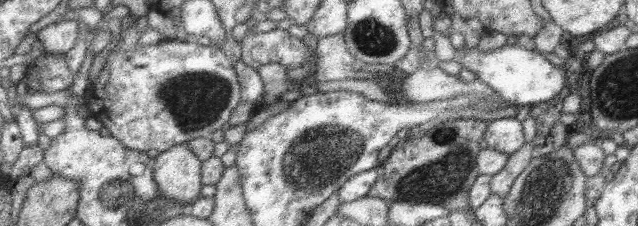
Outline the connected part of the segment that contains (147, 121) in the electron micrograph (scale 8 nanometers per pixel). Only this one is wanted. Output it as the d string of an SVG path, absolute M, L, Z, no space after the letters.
M136 23L121 33L121 38L118 41L118 44L110 51L108 56L106 57L106 64L103 65L98 78L94 81L94 83L89 84L84 96L86 101L88 102L88 108L90 111L90 115L104 115L106 113L108 120L105 121L105 116L100 117L100 121L103 126L105 126L109 131L110 135L117 137L119 140L123 142L124 145L127 145L130 149L135 149L136 151L146 152L150 151L150 149L156 149L158 152L168 151L170 148L174 148L176 145L182 145L183 143L187 143L196 139L198 137L206 137L210 138L210 135L214 133L214 131L218 131L218 129L222 129L228 121L230 121L230 117L232 117L232 111L238 107L238 103L243 100L243 86L240 83L239 73L235 68L235 61L222 50L222 43L224 43L224 39L220 37L218 41L214 44L212 43L209 46L200 45L200 43L196 43L193 39L185 40L185 41L177 41L177 40L163 40L162 42L155 43L154 45L144 45L140 42L141 34L136 31Z

